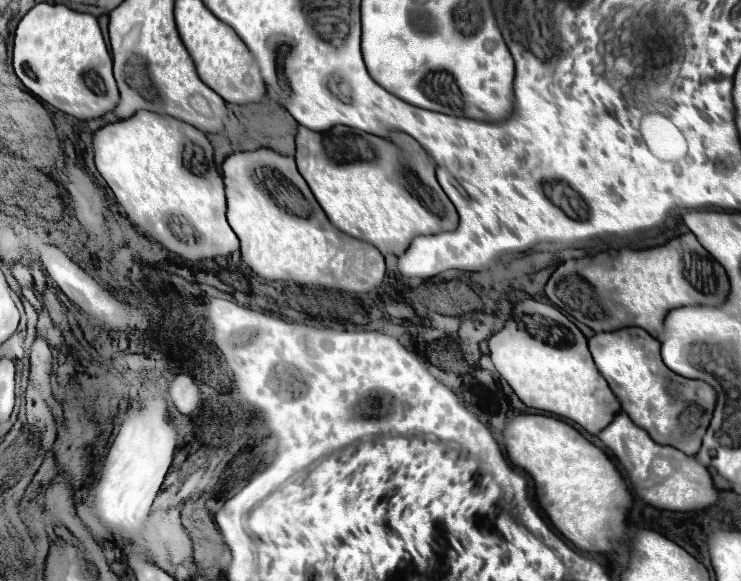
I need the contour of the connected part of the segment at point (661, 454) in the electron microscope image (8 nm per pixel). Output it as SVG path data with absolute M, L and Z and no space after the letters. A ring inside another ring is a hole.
M618 413L608 427L596 435L616 457L624 477L630 477L632 491L648 505L666 511L694 511L712 505L718 499L718 491L712 485L708 469L704 469L696 459L684 455L682 451L666 445L654 443L648 433L636 427L626 413Z

